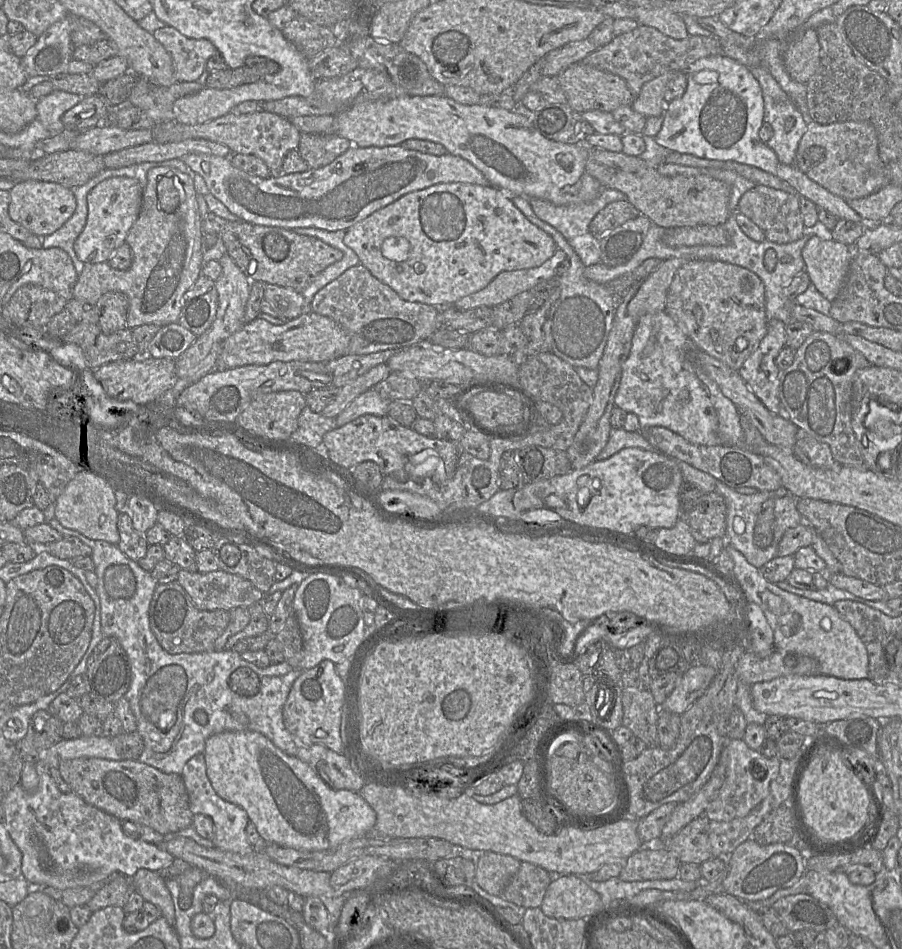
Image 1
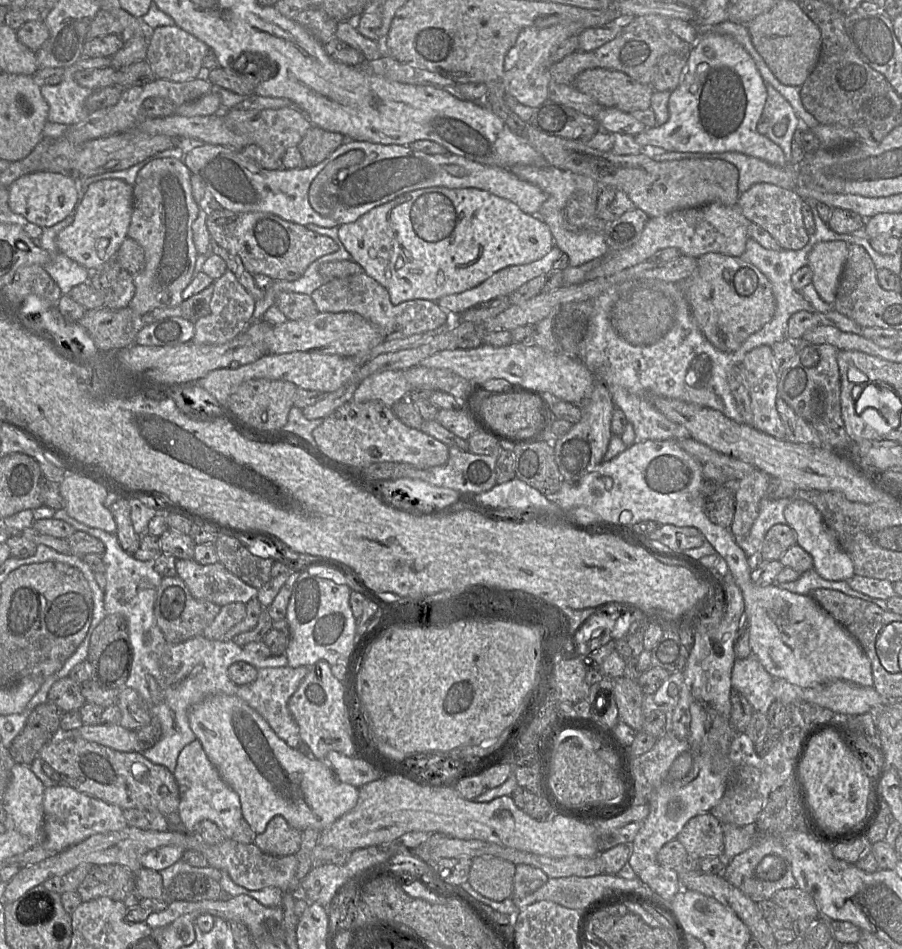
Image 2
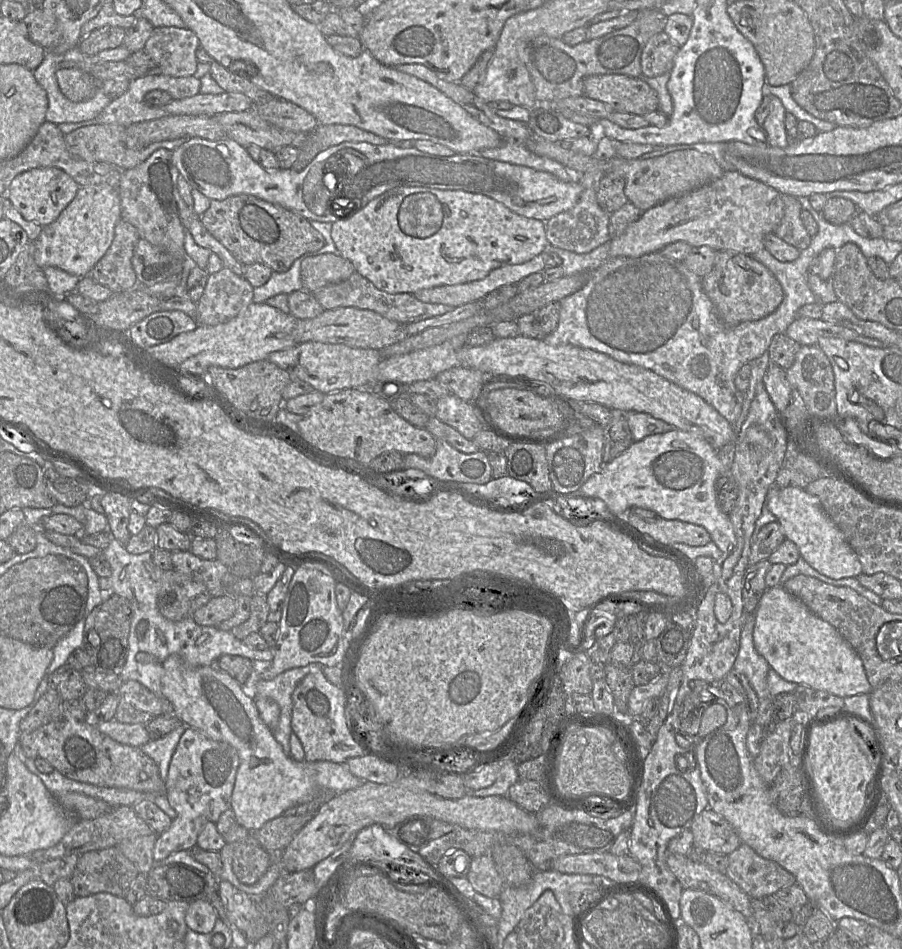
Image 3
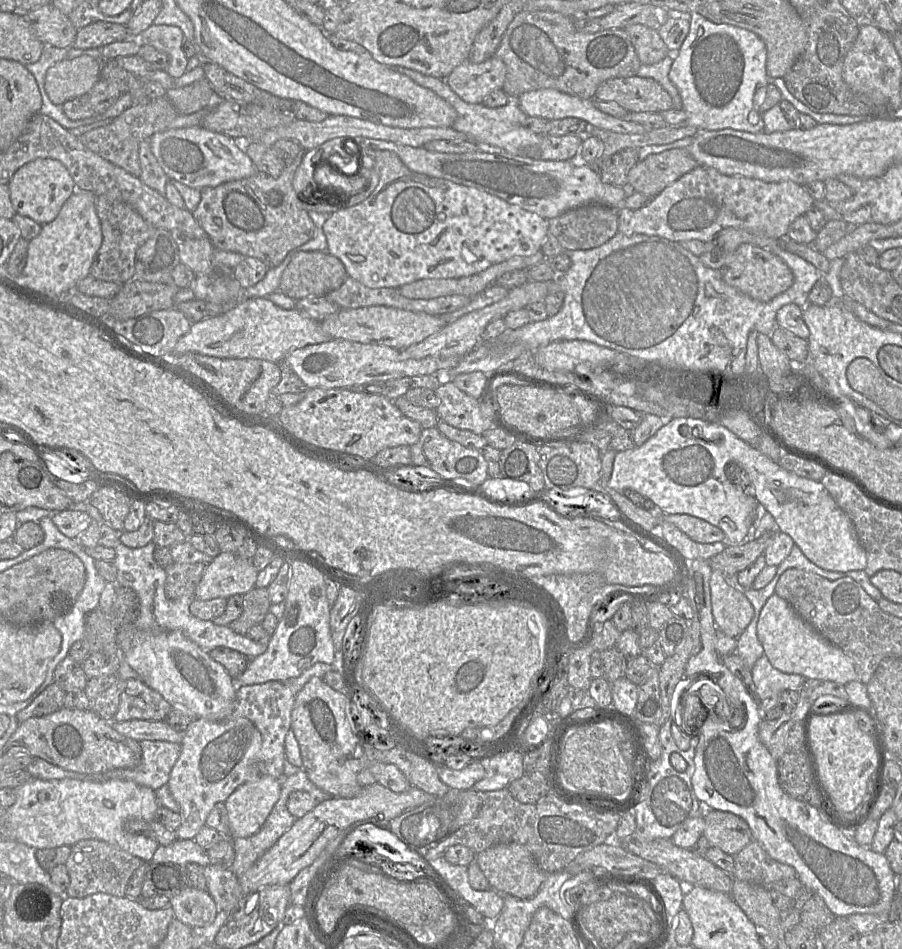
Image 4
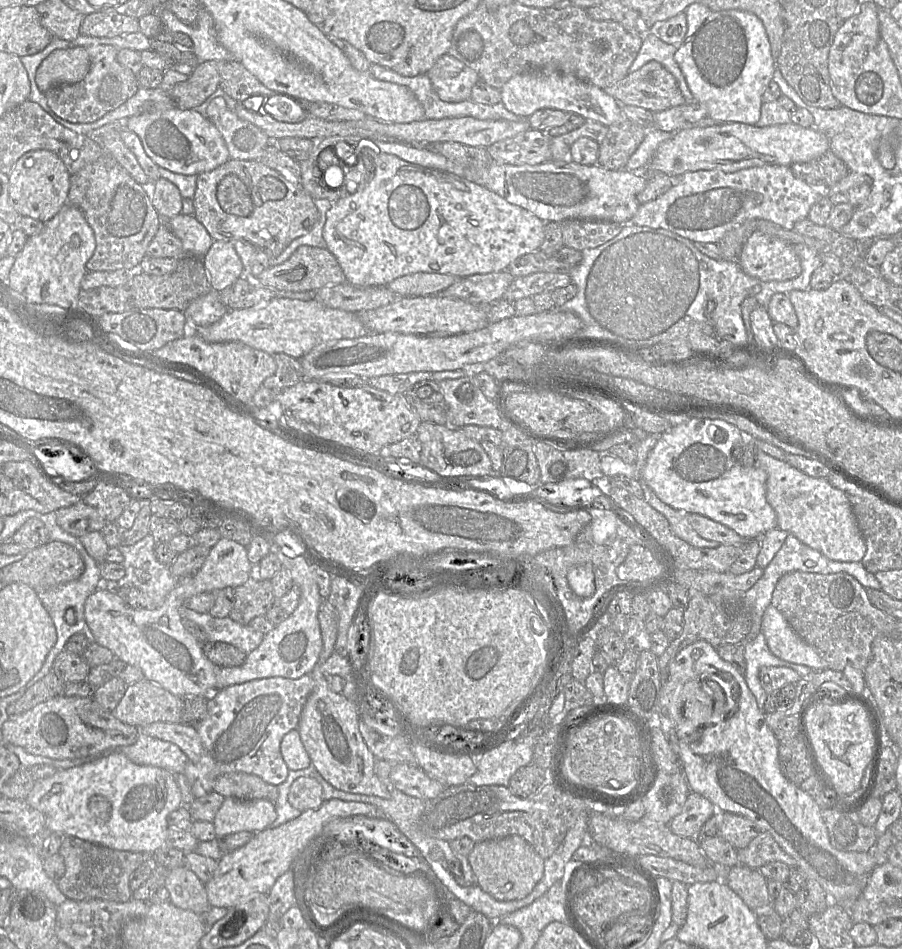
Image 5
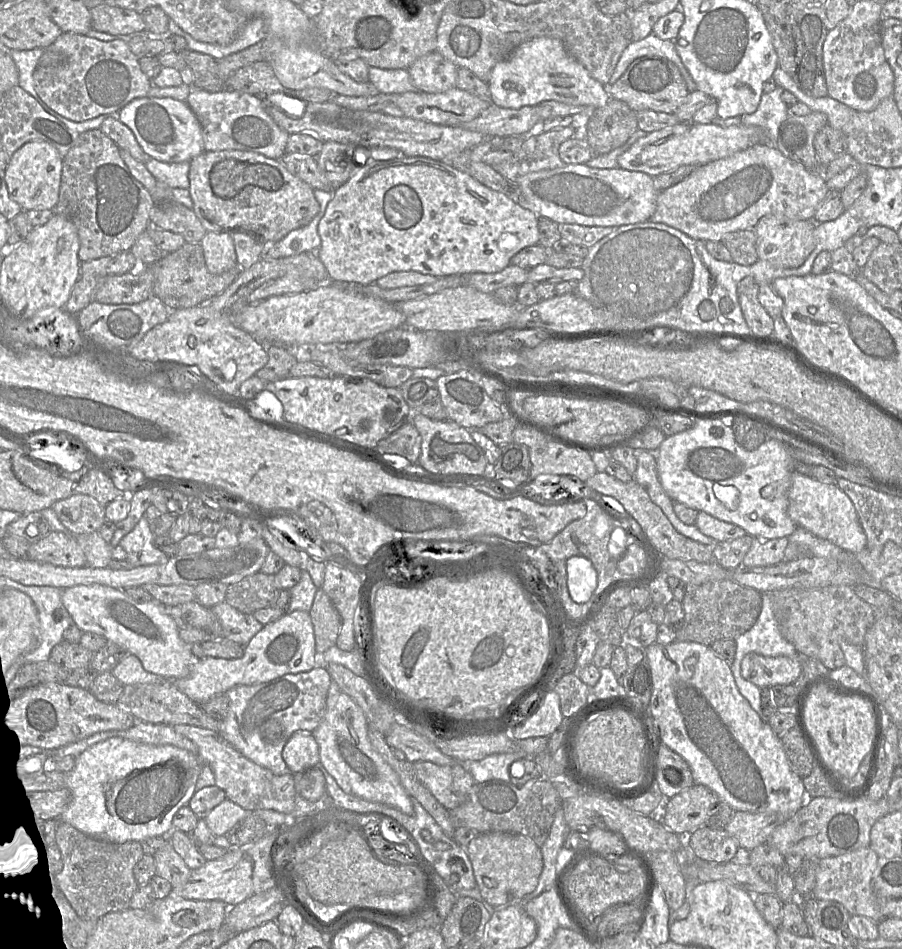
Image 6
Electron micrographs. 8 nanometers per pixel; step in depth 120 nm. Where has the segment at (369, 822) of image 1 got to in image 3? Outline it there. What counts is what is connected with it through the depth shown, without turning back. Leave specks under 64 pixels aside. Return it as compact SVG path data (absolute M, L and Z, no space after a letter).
M177 654L167 657L162 666L162 694L180 721L207 738L227 743L237 751L240 764L231 797L231 810L238 823L248 831L257 831L286 810L311 802L318 790L341 794L368 782L354 776L346 762L298 762L288 757L260 718L251 693L217 666L191 667Z

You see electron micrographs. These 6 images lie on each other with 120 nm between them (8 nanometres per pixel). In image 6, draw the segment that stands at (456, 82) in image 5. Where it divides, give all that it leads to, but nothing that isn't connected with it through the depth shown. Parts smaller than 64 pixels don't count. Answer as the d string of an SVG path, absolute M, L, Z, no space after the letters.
M434 51L416 59L408 68L418 91L442 93L456 87L458 67Z

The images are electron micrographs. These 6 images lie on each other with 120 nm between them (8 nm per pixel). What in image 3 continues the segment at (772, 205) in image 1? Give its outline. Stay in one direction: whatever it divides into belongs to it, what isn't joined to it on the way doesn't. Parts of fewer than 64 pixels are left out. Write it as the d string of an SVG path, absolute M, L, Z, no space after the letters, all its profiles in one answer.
M782 194L782 200L784 215L773 234L802 251L809 246L812 239L801 219L802 206L796 197L788 194Z

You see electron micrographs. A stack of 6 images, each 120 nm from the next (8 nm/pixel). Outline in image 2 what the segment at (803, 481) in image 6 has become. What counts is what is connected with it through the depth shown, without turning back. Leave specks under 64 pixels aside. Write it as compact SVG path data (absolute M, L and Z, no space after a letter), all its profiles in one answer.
M794 498L784 510L786 524L796 533L797 544L813 558L813 570L829 581L846 581L855 575L849 555L841 548L835 533L825 524L821 513L811 503Z

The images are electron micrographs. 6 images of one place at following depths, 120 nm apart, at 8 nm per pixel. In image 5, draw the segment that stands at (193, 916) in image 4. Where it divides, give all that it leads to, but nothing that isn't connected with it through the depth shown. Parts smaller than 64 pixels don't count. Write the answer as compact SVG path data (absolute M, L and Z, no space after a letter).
M187 866L170 870L165 881L170 901L175 906L205 915L211 908L205 884Z

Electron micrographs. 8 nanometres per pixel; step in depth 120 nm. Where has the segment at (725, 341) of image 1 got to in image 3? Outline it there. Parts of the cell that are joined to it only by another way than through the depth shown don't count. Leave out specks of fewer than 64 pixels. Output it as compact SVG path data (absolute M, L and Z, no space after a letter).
M731 250L717 252L712 271L701 283L718 318L727 326L762 319L775 311L784 298L780 283L762 263L750 255Z

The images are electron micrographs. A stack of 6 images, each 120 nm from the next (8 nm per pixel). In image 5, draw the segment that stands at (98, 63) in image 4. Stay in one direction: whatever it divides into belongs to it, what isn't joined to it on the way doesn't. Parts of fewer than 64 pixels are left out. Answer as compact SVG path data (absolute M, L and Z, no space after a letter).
M83 47L57 49L51 52L40 64L35 78L38 88L45 93L47 90L62 86L75 84L85 78L90 69L90 57Z

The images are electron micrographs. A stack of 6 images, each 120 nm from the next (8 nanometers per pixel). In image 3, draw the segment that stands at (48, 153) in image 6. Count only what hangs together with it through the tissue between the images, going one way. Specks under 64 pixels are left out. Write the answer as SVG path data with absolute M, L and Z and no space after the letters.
M33 168L18 174L12 180L6 196L26 220L46 226L59 217L75 198L79 187L66 172L59 168Z

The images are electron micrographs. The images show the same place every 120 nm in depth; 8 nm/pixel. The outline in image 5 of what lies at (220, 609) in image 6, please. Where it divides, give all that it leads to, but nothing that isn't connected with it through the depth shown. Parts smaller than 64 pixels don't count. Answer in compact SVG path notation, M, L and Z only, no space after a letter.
M184 606L180 608L180 616L197 624L208 642L225 642L249 654L263 641L264 634L249 625L242 625L229 616L215 618L210 613L198 613Z

